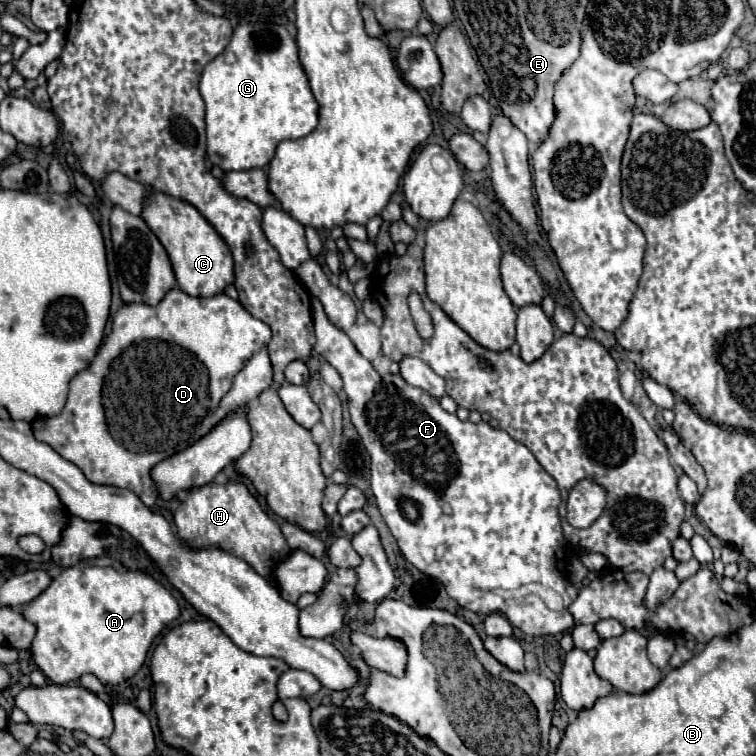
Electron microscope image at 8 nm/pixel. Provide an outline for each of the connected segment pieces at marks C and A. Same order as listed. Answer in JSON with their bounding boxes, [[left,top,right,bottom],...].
[[141,189,235,297],[23,567,179,685]]

